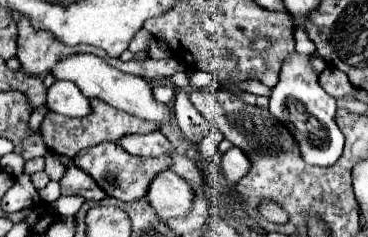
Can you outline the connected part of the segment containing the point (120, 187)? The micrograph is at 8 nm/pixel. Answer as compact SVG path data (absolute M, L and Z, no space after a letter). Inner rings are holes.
M102 142L94 148L90 148L88 152L78 152L78 156L72 158L72 162L82 168L86 174L90 174L98 186L108 194L108 196L114 196L118 200L124 200L124 202L134 202L134 200L140 200L144 198L146 194L146 188L150 184L150 180L162 172L162 170L168 170L168 156L162 154L160 158L142 158L142 156L132 156L132 154L126 154L126 150L122 150L118 144L114 142Z

